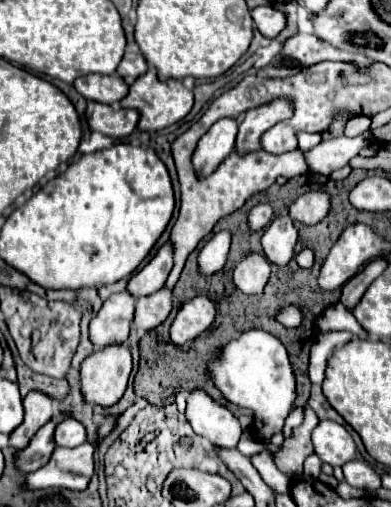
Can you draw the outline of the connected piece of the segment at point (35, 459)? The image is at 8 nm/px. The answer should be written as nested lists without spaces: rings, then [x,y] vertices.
[[[59,412],[57,416],[53,416],[43,428],[39,428],[39,432],[35,434],[35,438],[31,440],[31,444],[27,446],[27,450],[21,450],[17,454],[17,468],[21,468],[23,472],[33,472],[33,470],[39,470],[41,466],[45,466],[55,450],[55,440],[53,440],[53,432],[55,432],[55,426],[69,418],[67,412]]]

